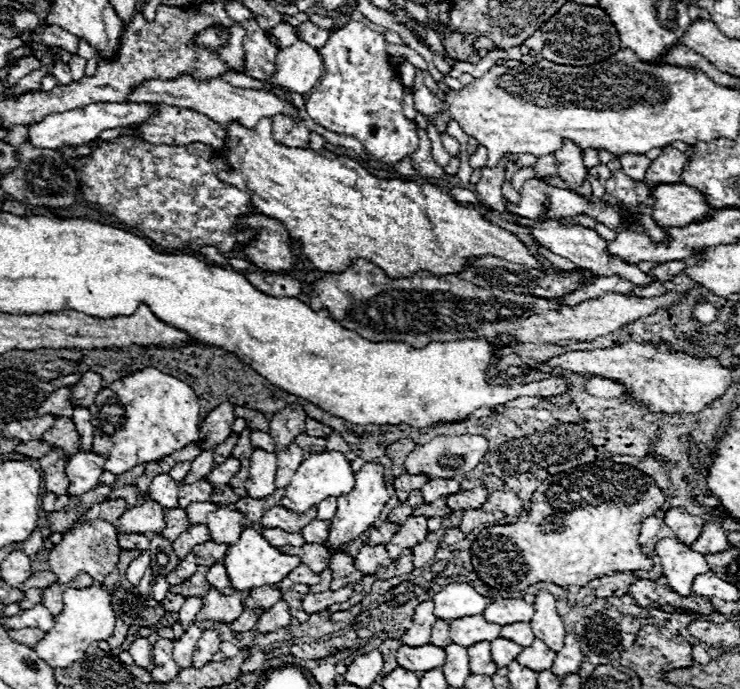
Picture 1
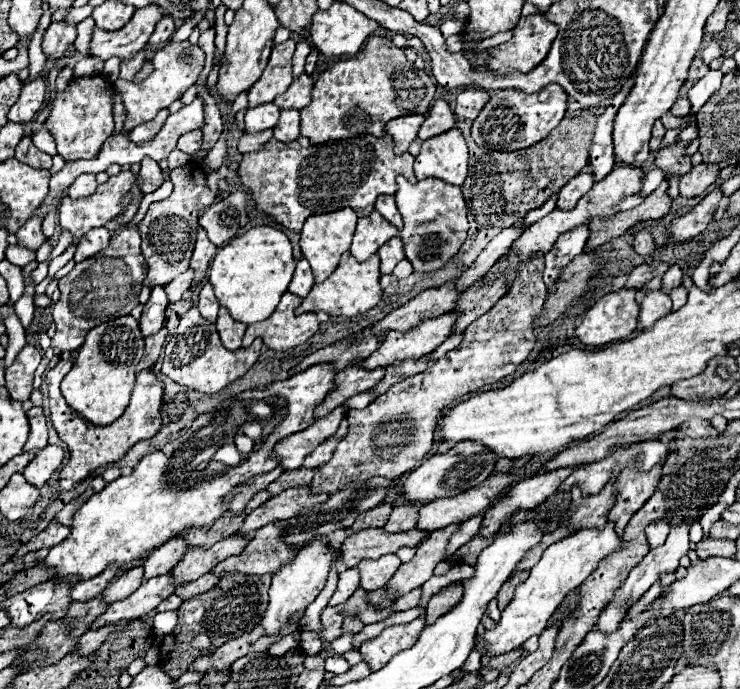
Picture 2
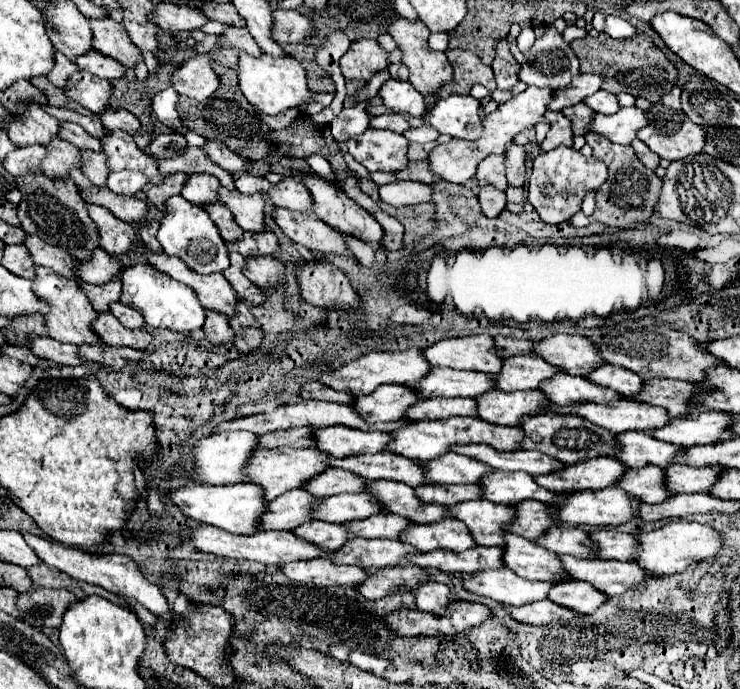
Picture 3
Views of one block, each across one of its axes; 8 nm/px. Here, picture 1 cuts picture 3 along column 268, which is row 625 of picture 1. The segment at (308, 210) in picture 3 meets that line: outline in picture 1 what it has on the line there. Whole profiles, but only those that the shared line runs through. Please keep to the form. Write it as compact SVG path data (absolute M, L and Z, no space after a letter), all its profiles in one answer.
M190 624L188 630L182 634L182 638L174 642L174 660L180 668L192 666L192 654L196 650L200 636L202 636L202 628L196 624Z

